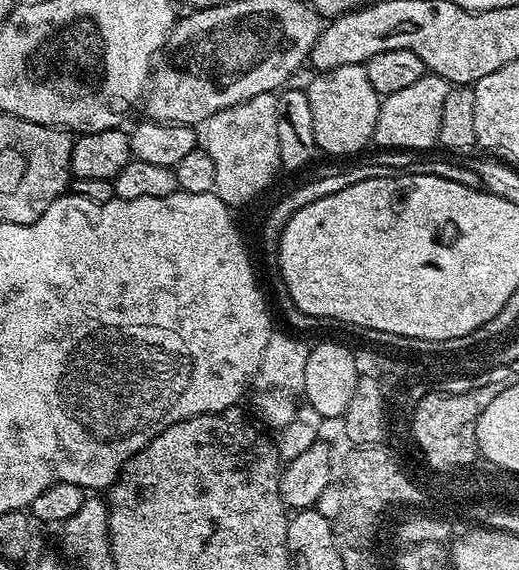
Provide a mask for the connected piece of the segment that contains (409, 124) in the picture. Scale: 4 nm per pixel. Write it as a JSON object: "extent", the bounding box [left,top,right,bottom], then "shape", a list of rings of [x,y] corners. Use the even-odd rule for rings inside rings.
{"extent":[372,74,451,148],"shape":[[[427,74],[412,86],[384,97],[379,106],[372,143],[381,148],[429,148],[437,144],[439,122],[443,119],[443,101],[451,85],[443,78]]]}

